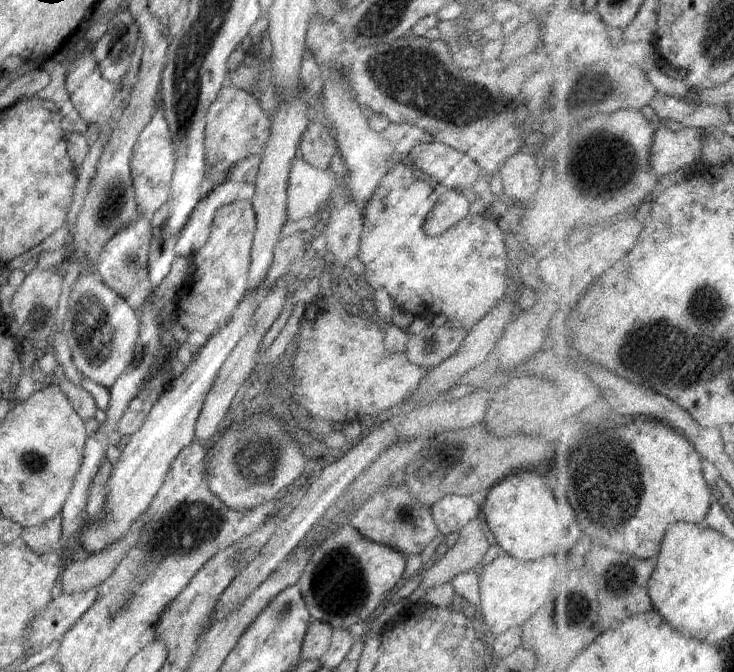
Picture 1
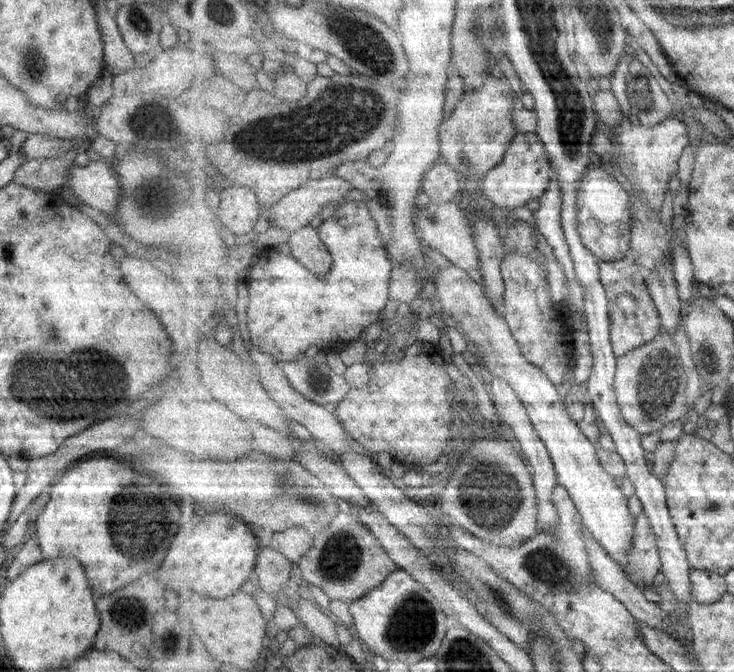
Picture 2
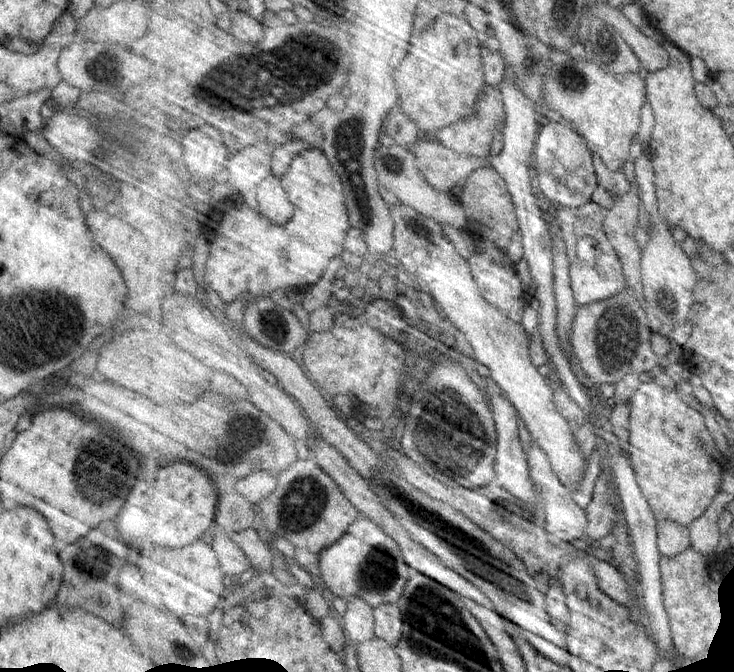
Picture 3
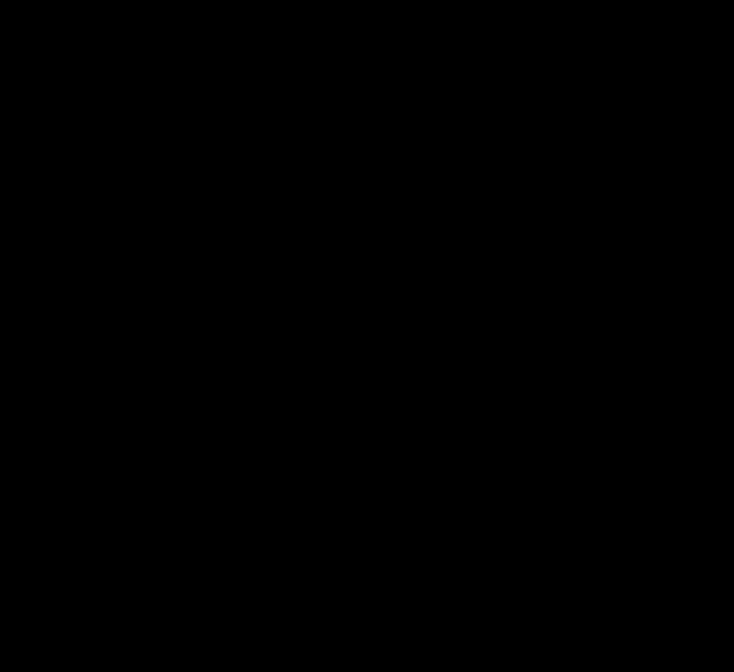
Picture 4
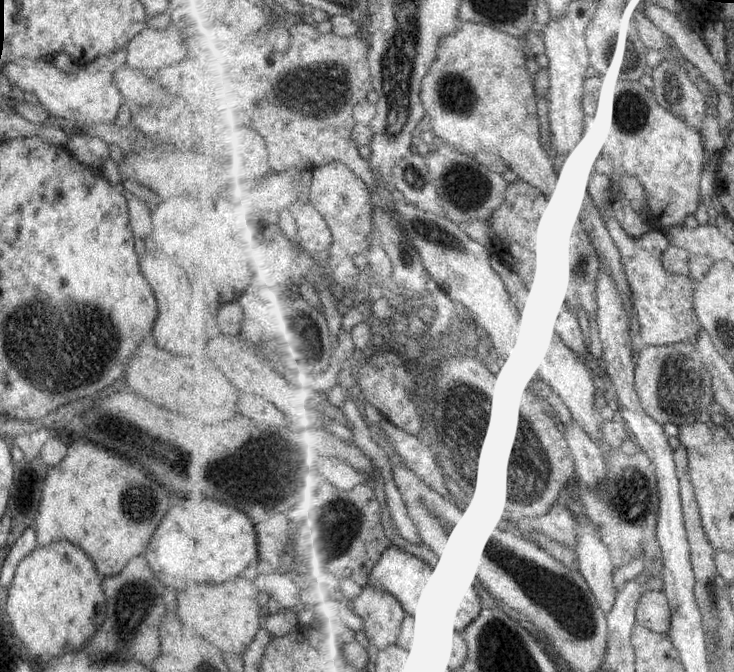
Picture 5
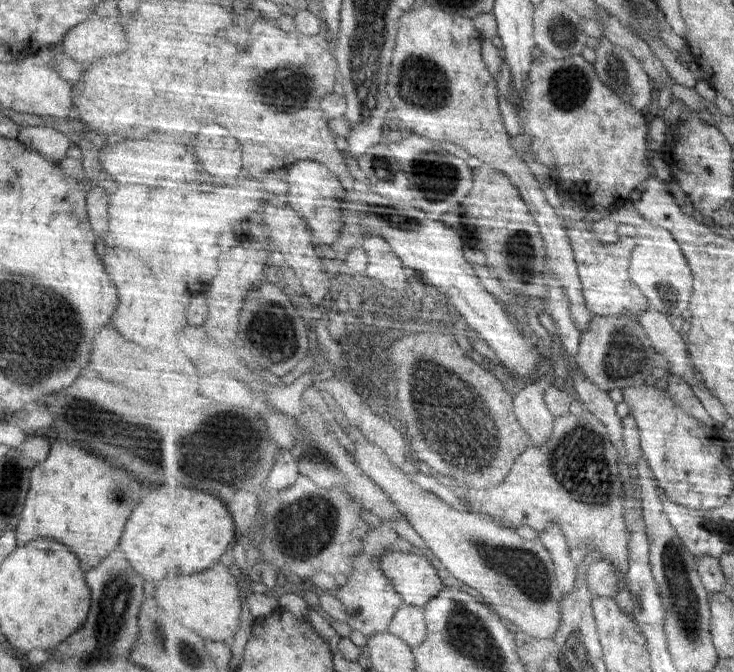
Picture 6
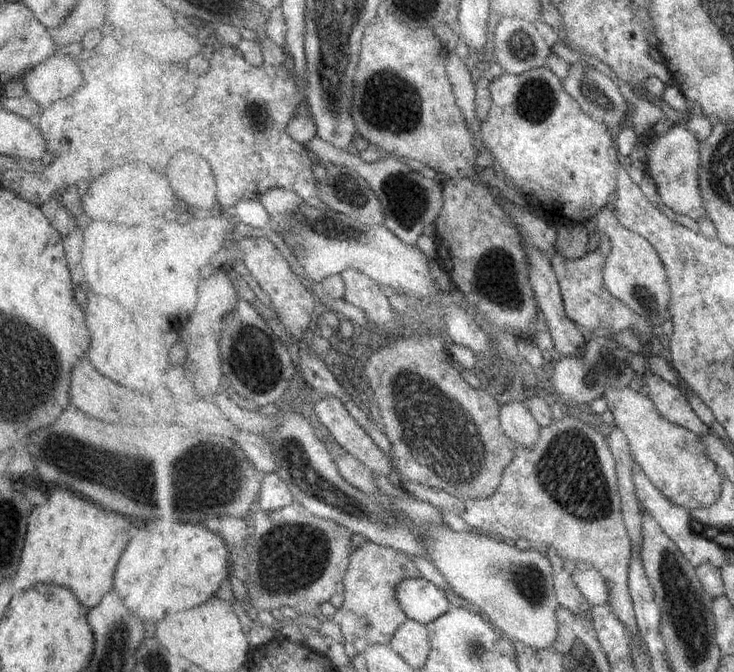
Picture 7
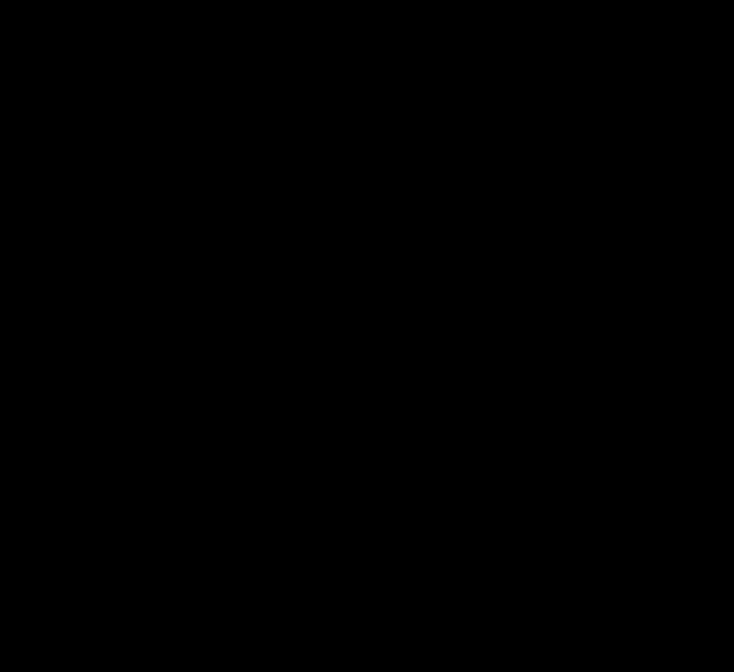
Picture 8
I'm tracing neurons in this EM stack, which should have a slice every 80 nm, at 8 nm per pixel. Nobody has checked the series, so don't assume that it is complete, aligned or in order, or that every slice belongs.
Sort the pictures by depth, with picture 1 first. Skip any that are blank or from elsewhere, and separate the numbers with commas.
1, 2, 3, 5, 6, 7

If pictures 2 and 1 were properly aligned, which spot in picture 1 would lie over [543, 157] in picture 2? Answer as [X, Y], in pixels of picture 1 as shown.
[215, 113]

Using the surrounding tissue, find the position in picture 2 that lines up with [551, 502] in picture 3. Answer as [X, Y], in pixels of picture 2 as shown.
[588, 554]

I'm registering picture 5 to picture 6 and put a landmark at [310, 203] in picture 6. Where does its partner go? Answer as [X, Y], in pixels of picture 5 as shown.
[331, 204]

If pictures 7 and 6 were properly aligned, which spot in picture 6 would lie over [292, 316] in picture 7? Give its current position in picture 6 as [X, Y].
[308, 289]

